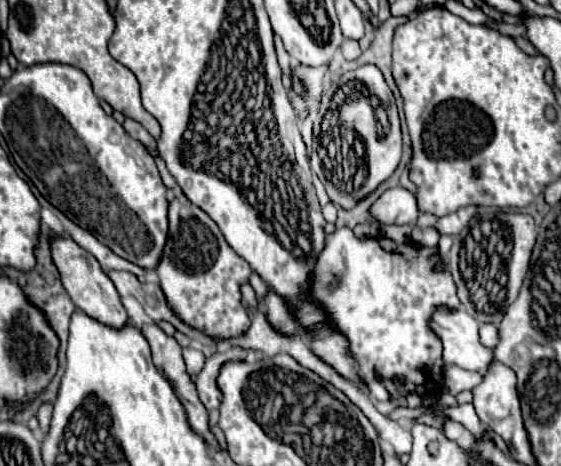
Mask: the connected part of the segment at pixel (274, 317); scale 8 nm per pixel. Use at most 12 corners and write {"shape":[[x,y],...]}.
{"shape":[[268,292],[262,306],[268,322],[284,332],[296,334],[300,328],[294,322],[284,300]]}

